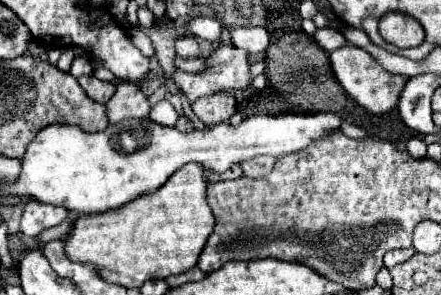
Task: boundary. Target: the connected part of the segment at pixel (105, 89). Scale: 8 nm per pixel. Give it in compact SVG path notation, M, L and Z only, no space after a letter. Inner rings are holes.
M90 76L90 78L80 78L78 82L80 82L80 86L84 88L86 96L90 96L90 98L92 98L94 102L98 102L98 104L106 104L106 102L110 100L110 96L114 96L114 92L116 92L116 84L112 84L112 82L102 82L102 80L94 78L94 76Z

